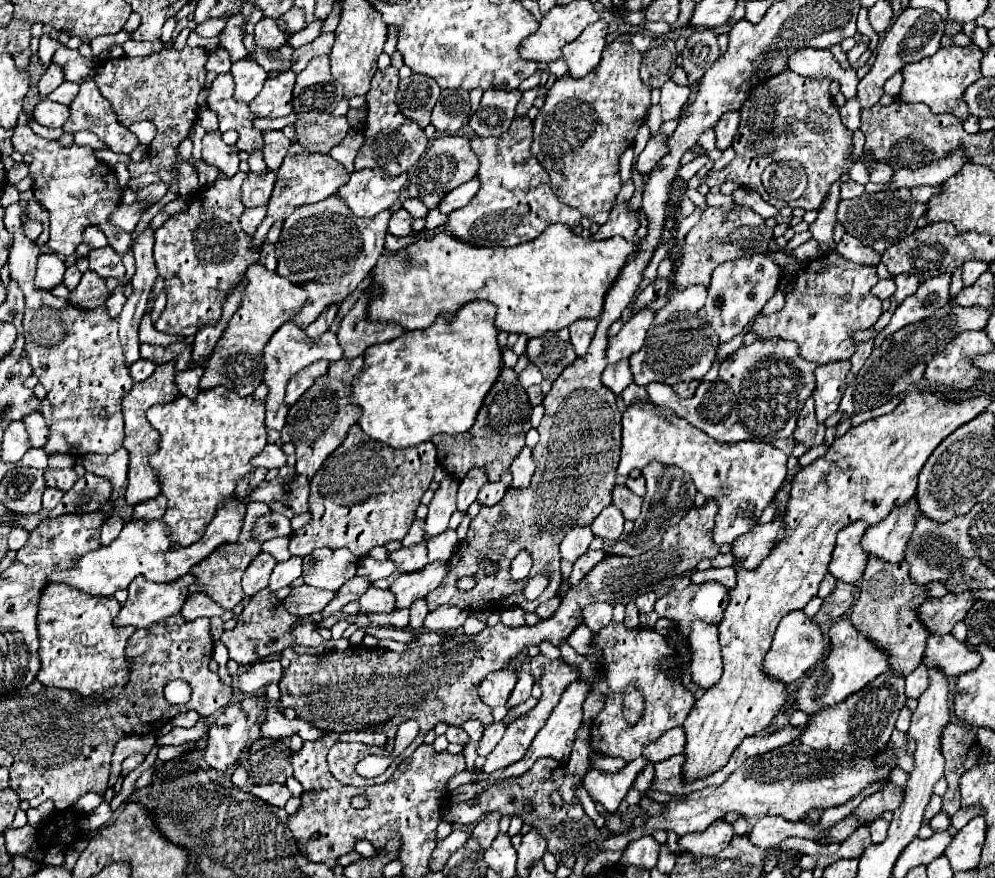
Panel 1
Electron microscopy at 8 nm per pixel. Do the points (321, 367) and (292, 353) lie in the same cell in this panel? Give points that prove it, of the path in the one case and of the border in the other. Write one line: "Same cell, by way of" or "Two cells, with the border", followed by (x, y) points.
Two cells, with the border (290, 406), (285, 402), (286, 387), (289, 380), (296, 373), (303, 371), (304, 367), (310, 366), (310, 363), (319, 360), (328, 360), (330, 362)

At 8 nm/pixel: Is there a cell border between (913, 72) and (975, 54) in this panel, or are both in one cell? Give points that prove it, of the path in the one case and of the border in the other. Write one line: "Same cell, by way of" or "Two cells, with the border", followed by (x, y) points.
Same cell, by way of (955, 80)

